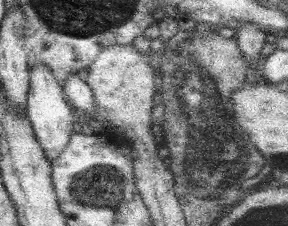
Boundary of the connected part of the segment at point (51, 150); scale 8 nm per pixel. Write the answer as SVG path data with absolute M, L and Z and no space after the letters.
M35 64L33 68L29 68L29 92L27 92L27 104L25 104L25 118L31 126L31 132L35 134L37 144L43 150L43 156L47 156L49 162L55 160L55 156L61 154L61 150L67 146L69 136L73 136L73 112L67 106L63 88L55 82L53 74L49 72L47 66L43 64Z

